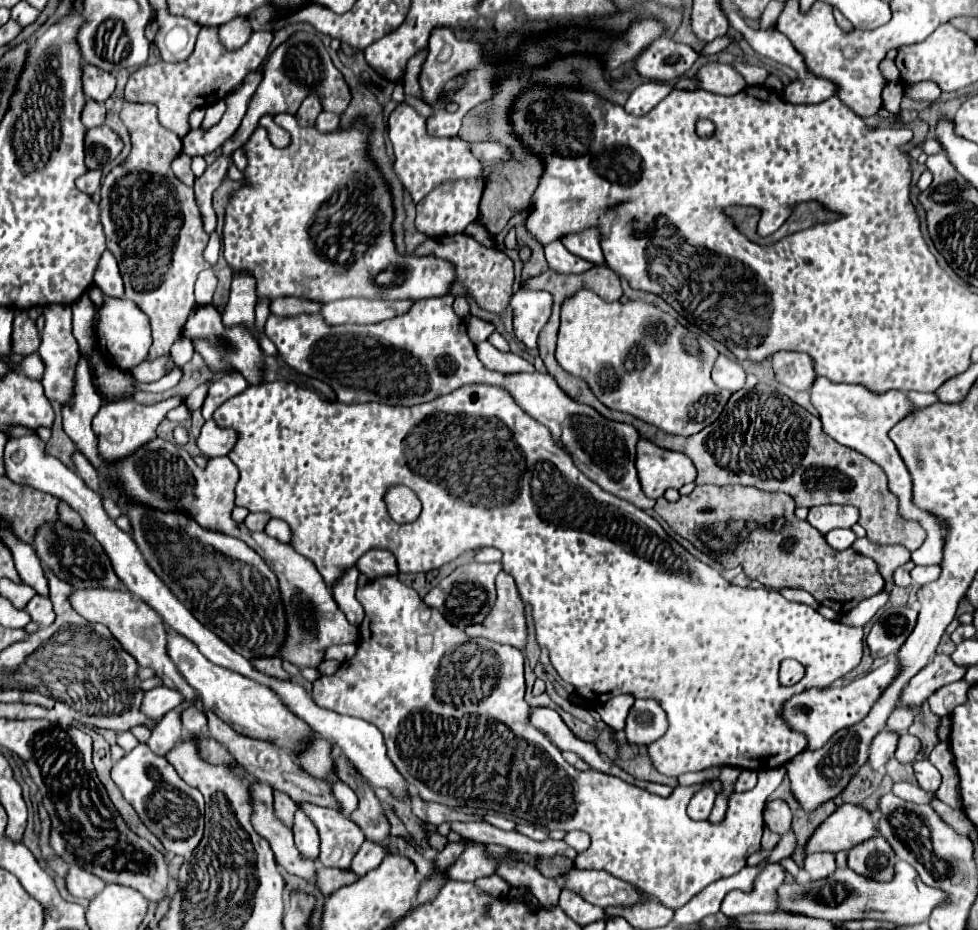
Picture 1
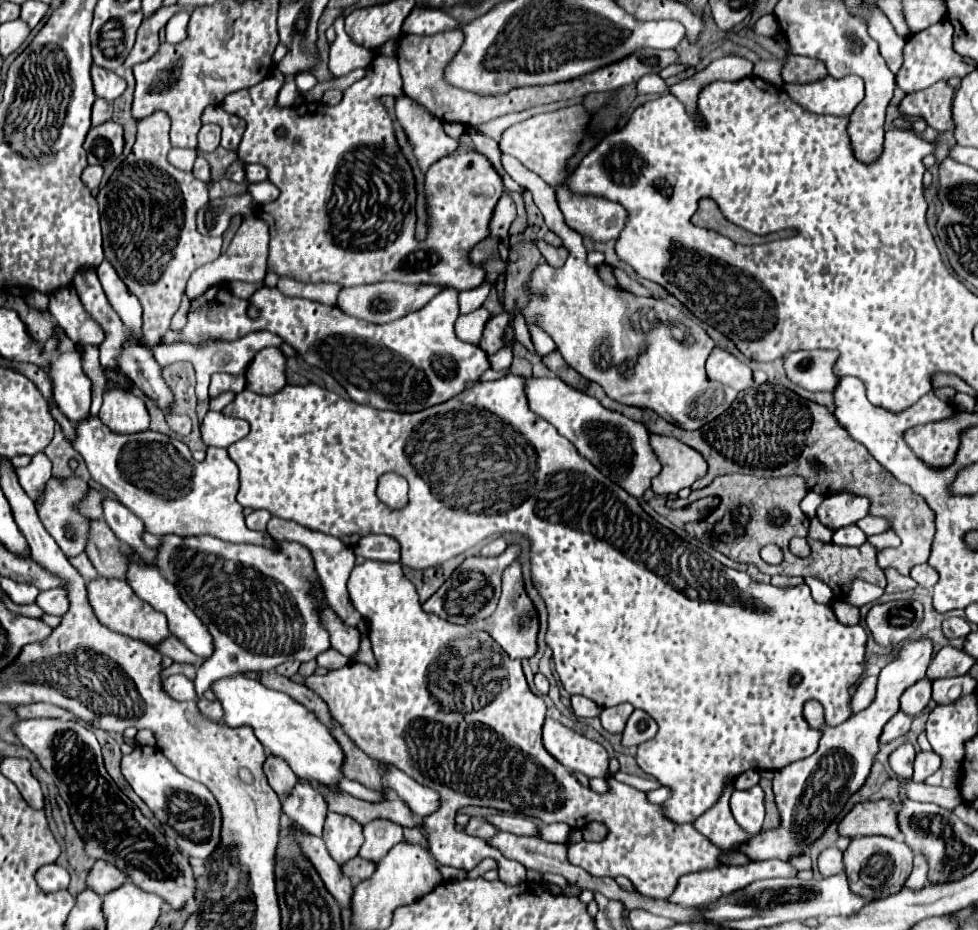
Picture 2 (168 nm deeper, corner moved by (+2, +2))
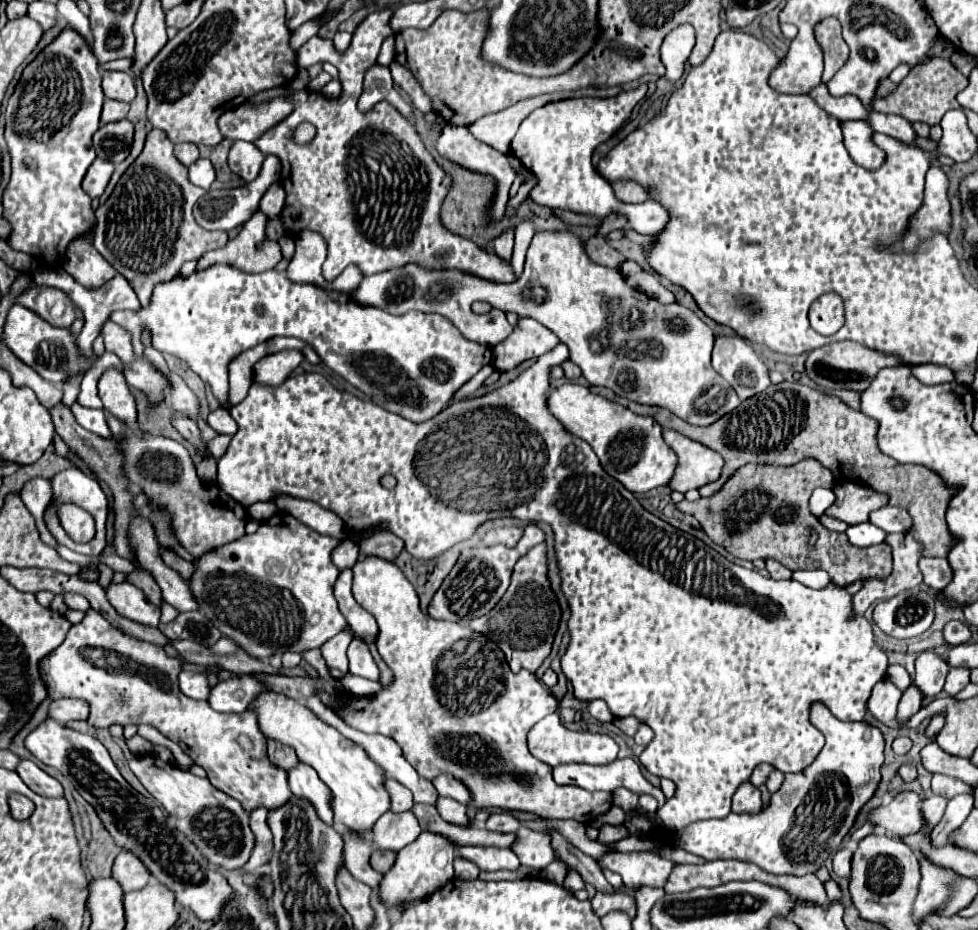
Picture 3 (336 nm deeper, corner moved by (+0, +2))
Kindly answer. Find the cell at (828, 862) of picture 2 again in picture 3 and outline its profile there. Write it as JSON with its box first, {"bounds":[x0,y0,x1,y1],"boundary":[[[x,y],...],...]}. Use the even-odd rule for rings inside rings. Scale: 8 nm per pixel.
{"bounds":[834,849,852,877],"boundary":[[[840,849],[834,855],[834,873],[838,877],[850,877],[850,859],[852,859],[852,851],[848,849]]]}

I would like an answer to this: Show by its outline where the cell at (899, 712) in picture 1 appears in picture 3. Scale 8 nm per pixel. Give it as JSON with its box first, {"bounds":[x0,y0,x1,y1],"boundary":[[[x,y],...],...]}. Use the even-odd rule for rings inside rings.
{"bounds":[914,651,948,697],"boundary":[[[924,651],[916,659],[916,681],[914,685],[924,693],[924,697],[934,697],[942,691],[948,675],[948,665],[936,651]]]}

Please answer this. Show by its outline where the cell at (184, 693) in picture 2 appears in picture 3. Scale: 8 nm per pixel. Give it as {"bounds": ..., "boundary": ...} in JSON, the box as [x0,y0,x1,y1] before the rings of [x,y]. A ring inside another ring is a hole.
{"bounds":[180,671,210,699],"boundary":[[[182,671],[180,673],[180,691],[192,699],[208,699],[210,685],[206,675],[198,671]]]}

